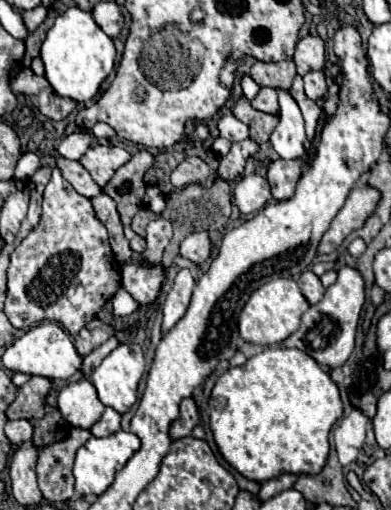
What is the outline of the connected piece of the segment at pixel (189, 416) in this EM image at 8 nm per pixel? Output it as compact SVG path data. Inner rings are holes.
M189 397L189 399L185 399L185 401L181 403L181 415L179 415L179 419L171 425L171 431L169 431L171 439L189 437L191 431L193 431L193 427L197 425L197 421L199 421L197 405L195 405L195 401Z

